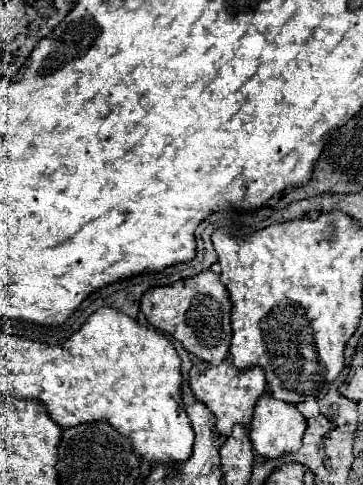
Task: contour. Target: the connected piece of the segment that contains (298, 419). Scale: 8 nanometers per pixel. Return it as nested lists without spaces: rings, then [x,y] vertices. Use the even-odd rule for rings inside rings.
[[[264,394],[254,408],[254,418],[250,426],[250,442],[258,456],[272,460],[272,458],[280,458],[280,454],[296,452],[302,446],[304,430],[306,430],[306,420],[298,412],[298,408],[288,406],[286,402],[274,400],[270,394]]]

